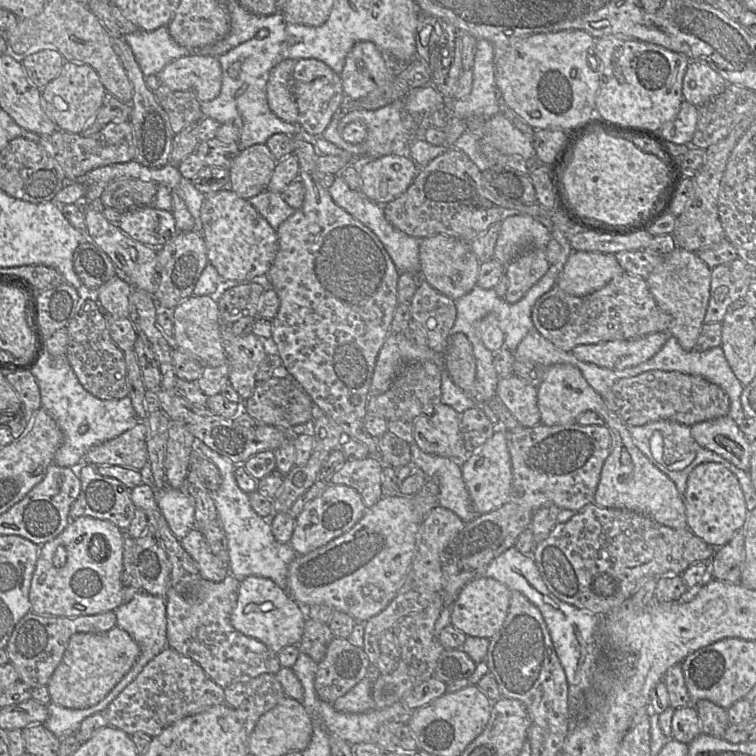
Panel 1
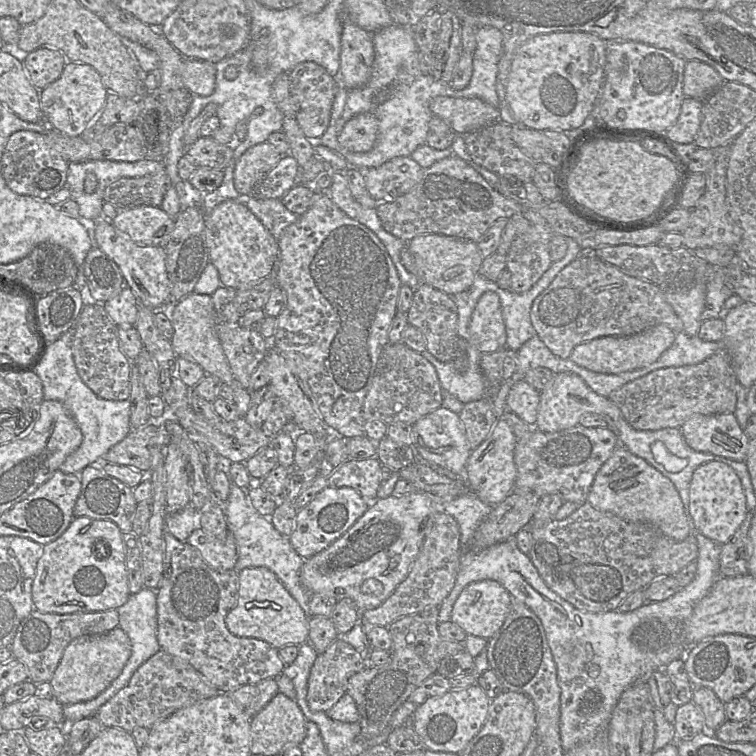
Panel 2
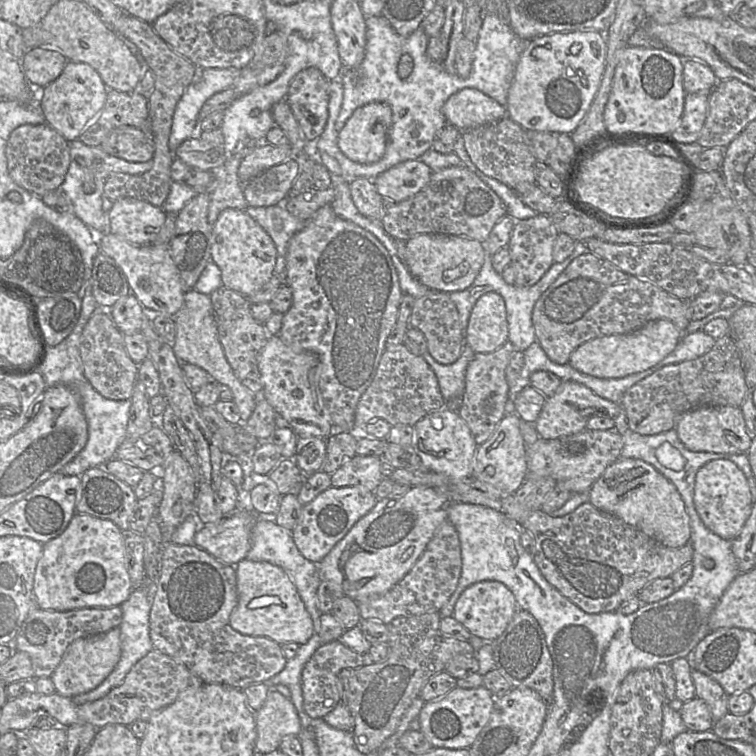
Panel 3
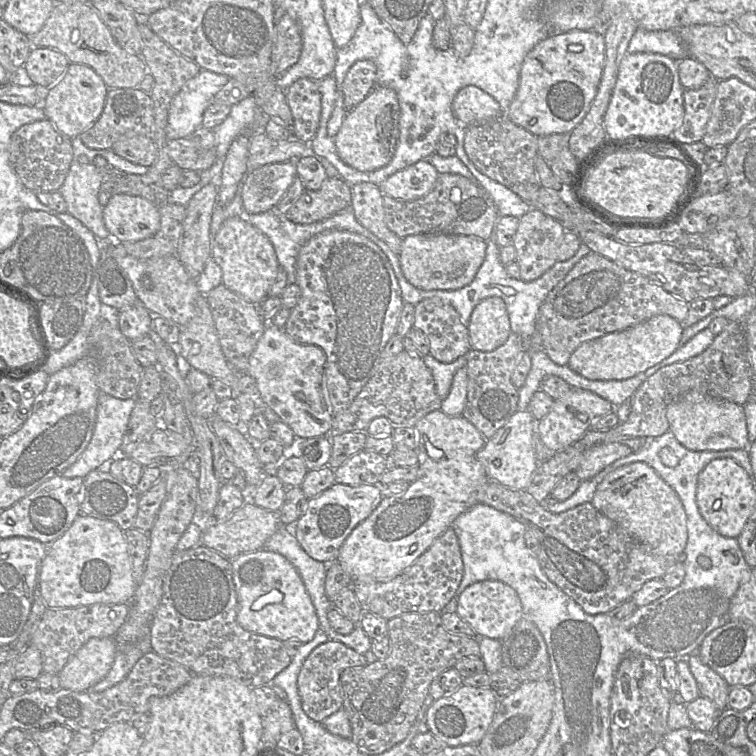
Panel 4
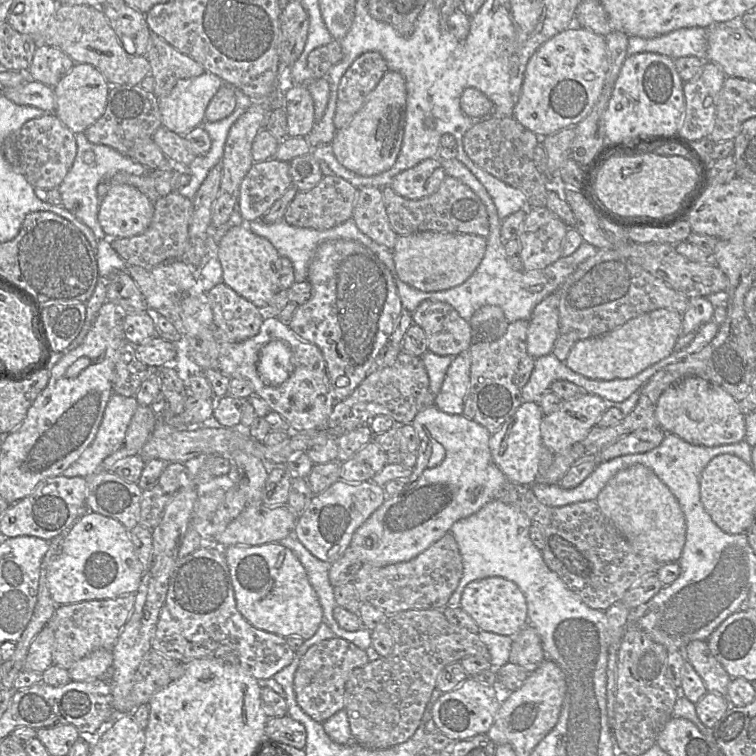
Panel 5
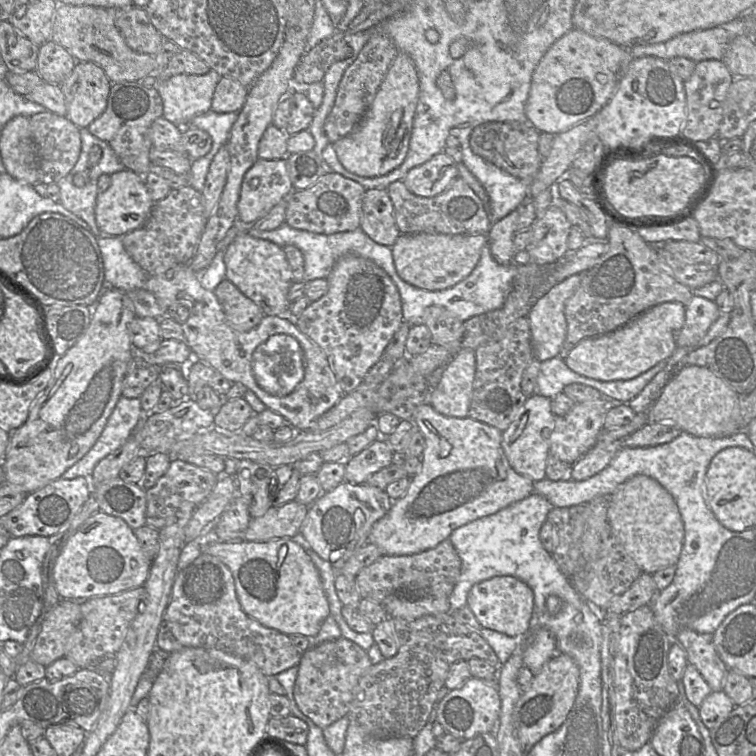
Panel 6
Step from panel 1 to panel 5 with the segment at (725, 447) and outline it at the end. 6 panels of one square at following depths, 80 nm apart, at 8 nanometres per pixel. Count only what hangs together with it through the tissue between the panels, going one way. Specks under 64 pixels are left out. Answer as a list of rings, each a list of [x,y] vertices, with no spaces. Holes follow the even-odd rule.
[[[689,376],[667,388],[659,397],[655,418],[664,431],[700,446],[735,444],[745,439],[745,415],[739,402],[722,387]]]

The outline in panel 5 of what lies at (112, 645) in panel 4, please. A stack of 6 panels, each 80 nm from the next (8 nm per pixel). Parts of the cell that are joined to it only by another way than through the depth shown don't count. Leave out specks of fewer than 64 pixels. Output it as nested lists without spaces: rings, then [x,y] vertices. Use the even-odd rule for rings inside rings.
[[[104,648],[95,649],[68,669],[70,680],[91,681],[106,677],[110,672],[112,662],[112,651]]]

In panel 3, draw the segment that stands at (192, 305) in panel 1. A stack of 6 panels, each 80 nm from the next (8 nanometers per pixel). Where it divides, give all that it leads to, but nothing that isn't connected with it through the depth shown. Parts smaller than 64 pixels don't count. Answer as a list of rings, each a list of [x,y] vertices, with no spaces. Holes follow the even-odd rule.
[[[194,289],[187,291],[184,295],[182,308],[174,316],[176,324],[176,338],[172,344],[176,357],[182,363],[196,365],[205,370],[211,380],[218,384],[228,386],[233,393],[241,422],[247,422],[256,407],[256,395],[247,389],[235,376],[228,363],[222,345],[218,338],[218,331],[214,319],[214,311],[211,298]]]

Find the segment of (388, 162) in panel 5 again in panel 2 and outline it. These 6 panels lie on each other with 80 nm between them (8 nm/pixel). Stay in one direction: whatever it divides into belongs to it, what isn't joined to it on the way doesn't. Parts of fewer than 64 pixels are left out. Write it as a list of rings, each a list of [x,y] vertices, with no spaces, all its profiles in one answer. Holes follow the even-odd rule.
[[[364,112],[345,123],[338,142],[350,152],[368,152],[375,144],[377,132],[378,119],[372,112]]]

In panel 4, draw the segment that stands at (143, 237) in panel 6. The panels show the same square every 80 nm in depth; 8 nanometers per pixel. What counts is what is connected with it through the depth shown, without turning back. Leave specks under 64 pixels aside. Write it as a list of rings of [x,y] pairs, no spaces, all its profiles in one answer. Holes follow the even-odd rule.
[[[166,203],[159,207],[161,222],[158,232],[136,242],[121,242],[126,252],[137,259],[176,255],[179,246],[186,206]]]

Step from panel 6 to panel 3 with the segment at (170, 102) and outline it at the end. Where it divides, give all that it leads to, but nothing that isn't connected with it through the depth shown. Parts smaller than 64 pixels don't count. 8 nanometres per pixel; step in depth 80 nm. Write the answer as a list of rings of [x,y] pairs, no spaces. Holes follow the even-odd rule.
[[[235,68],[198,69],[197,78],[184,90],[174,111],[169,148],[173,157],[177,148],[199,131],[199,113],[204,103],[217,92],[224,89],[223,81],[232,81]]]

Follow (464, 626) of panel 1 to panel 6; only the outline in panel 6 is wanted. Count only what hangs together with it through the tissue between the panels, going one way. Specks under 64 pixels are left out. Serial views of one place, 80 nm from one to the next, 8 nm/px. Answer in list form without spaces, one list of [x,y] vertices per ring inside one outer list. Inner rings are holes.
[[[495,576],[474,584],[467,595],[467,606],[484,628],[516,638],[526,637],[533,629],[533,591],[514,576]]]

